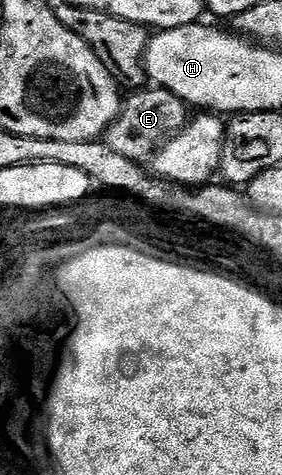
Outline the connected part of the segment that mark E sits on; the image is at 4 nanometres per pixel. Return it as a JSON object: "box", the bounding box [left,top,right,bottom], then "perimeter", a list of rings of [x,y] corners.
{"box":[104,85,188,163],"perimeter":[[[157,85],[135,90],[125,96],[118,120],[106,130],[104,142],[120,157],[128,157],[133,163],[149,160],[168,140],[181,133],[188,122],[188,104],[170,91]]]}

